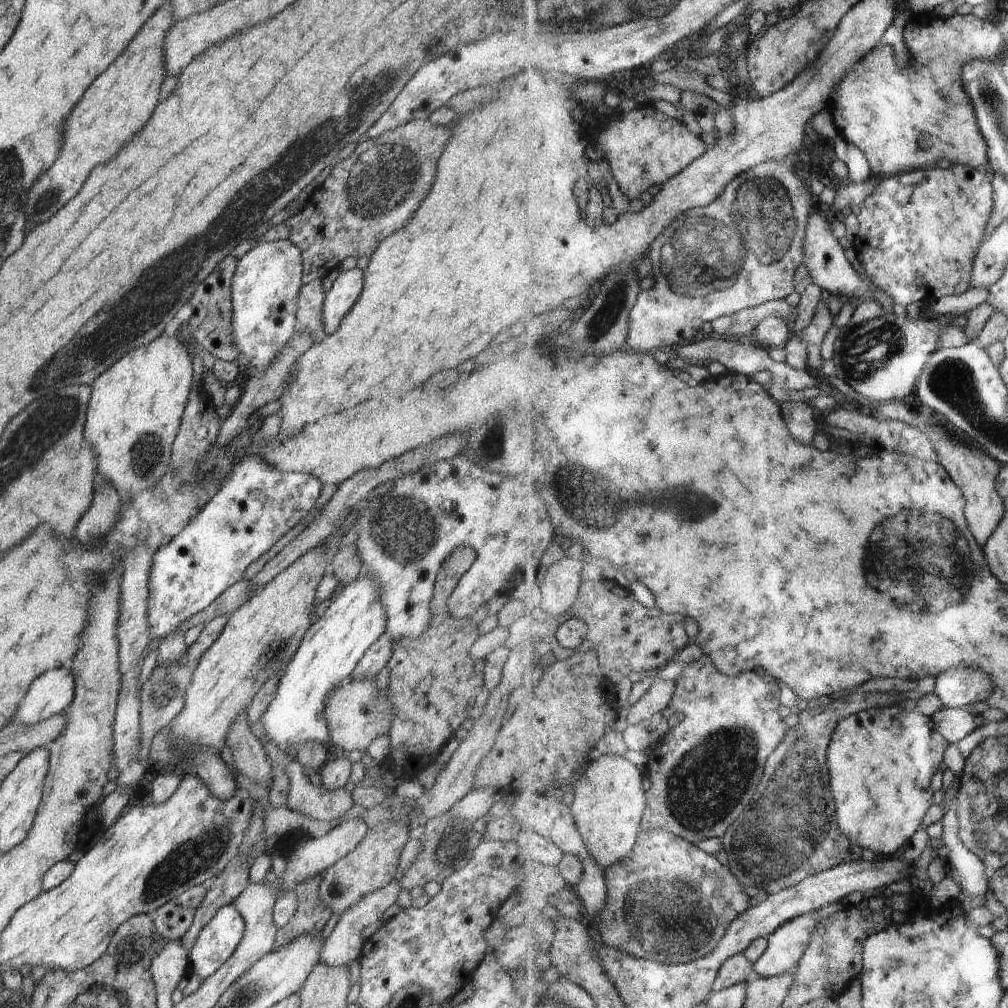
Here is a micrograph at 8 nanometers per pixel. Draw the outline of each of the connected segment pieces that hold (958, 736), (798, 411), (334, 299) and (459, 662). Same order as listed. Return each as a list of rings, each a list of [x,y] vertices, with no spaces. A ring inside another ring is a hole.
[[[945,706],[933,714],[932,720],[950,743],[959,743],[974,730],[988,724],[981,715]]]
[[[788,402],[782,404],[782,408],[794,438],[801,444],[813,445],[818,435],[818,424],[816,424],[816,412],[810,402]]]
[[[357,267],[341,271],[332,288],[325,294],[323,322],[325,334],[332,335],[342,318],[350,313],[363,290],[363,272]]]
[[[469,547],[455,549],[451,556],[442,562],[435,581],[428,629],[418,639],[391,642],[392,655],[385,668],[389,672],[387,698],[393,707],[393,720],[387,733],[390,747],[386,763],[391,770],[406,780],[416,778],[422,770],[437,762],[440,750],[454,741],[457,729],[468,718],[468,712],[474,706],[476,696],[483,689],[485,660],[483,657],[476,657],[470,650],[481,636],[478,625],[470,619],[456,619],[447,613],[449,597],[456,589],[461,577],[472,567],[474,559],[475,552]]]

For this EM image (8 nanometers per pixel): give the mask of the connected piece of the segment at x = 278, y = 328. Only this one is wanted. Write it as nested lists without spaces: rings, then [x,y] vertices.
[[[262,240],[237,260],[231,279],[231,338],[242,368],[264,373],[298,330],[295,316],[300,288],[304,285],[300,250],[289,240]]]

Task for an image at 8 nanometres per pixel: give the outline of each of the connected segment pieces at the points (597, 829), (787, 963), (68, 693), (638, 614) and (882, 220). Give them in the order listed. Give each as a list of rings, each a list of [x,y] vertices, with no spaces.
[[[596,757],[575,784],[574,816],[591,856],[606,870],[632,854],[649,806],[643,772],[623,757]]]
[[[813,914],[784,924],[768,939],[768,950],[755,963],[756,976],[775,978],[794,972],[811,944],[813,931],[818,924]]]
[[[59,667],[36,678],[18,704],[15,720],[26,727],[35,726],[52,716],[65,713],[73,702],[75,679],[69,670]]]
[[[602,577],[599,581],[584,583],[577,603],[568,614],[549,617],[559,627],[576,616],[589,626],[590,638],[586,638],[582,648],[564,650],[554,634],[552,640],[548,639],[545,642],[545,649],[550,652],[548,644],[552,644],[556,656],[562,660],[574,656],[578,650],[598,650],[598,654],[606,658],[606,674],[609,676],[610,670],[624,675],[639,671],[646,676],[656,676],[664,667],[670,666],[670,662],[679,660],[682,651],[692,644],[687,630],[687,617],[679,613],[665,612],[659,607],[646,608],[640,602],[636,602],[636,598],[632,590],[626,590],[610,578]]]
[[[950,165],[948,168],[908,171],[883,178],[875,192],[859,206],[861,222],[859,238],[854,243],[866,276],[878,288],[894,296],[905,307],[916,302],[928,302],[947,295],[961,295],[972,288],[972,274],[976,256],[989,234],[990,220],[997,208],[992,180],[980,169]]]

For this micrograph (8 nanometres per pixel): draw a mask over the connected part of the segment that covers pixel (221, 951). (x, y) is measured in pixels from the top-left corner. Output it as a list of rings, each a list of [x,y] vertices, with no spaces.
[[[231,903],[220,908],[188,954],[188,971],[202,980],[213,976],[232,956],[244,934],[245,921],[236,906]]]

